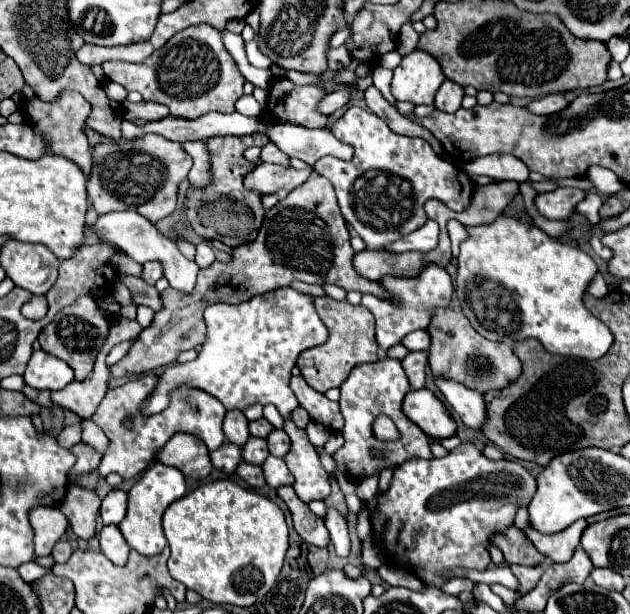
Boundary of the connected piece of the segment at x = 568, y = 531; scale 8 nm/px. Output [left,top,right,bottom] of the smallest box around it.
[524,519,588,563]

